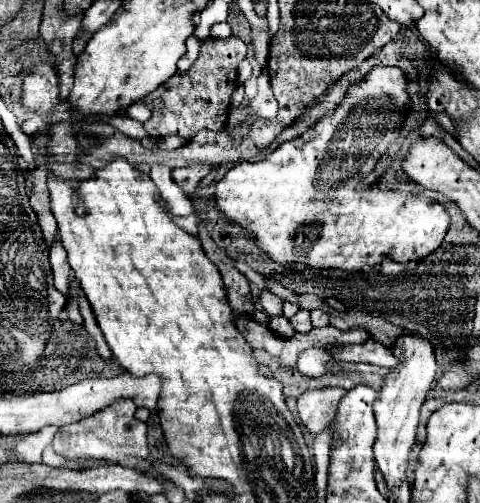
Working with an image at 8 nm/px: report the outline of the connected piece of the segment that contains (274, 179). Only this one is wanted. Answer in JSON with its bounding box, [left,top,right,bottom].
[214,65,450,273]

